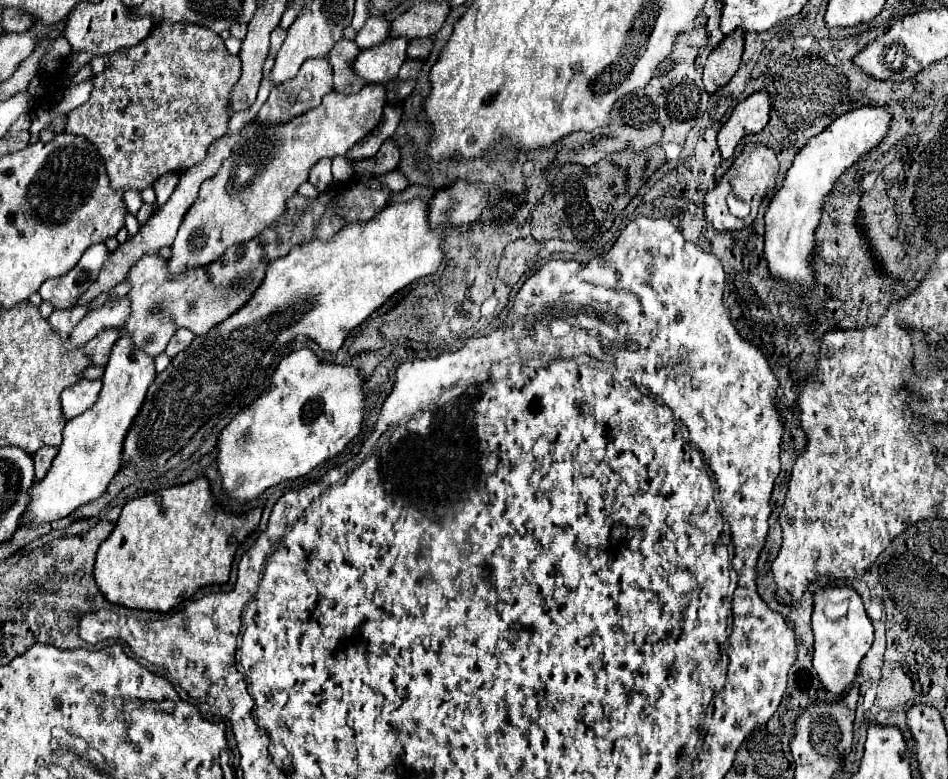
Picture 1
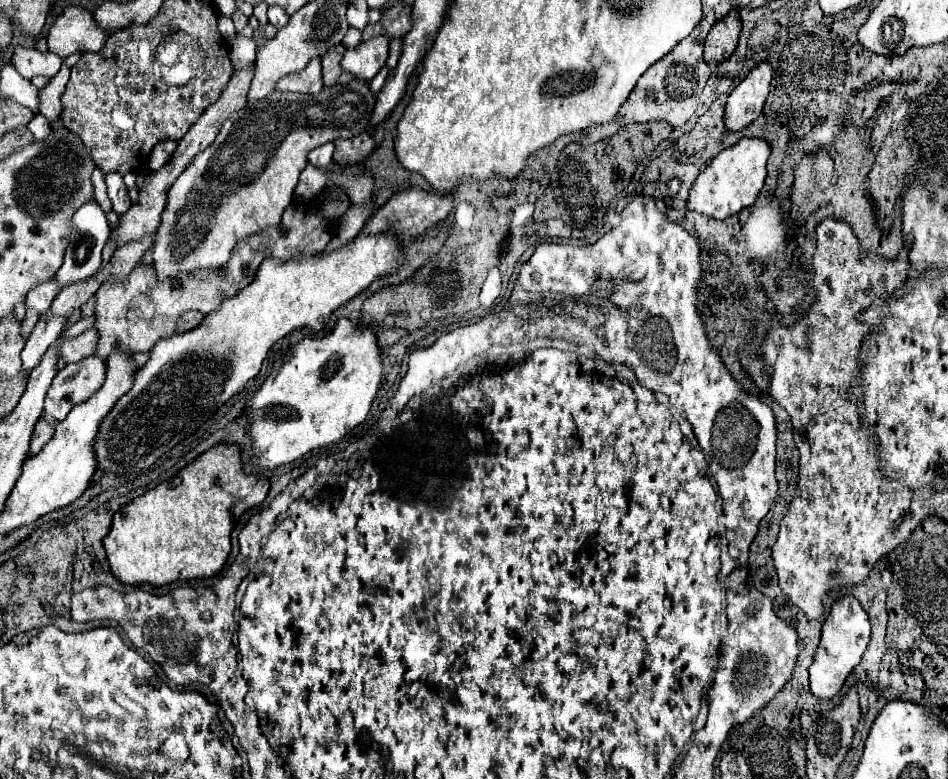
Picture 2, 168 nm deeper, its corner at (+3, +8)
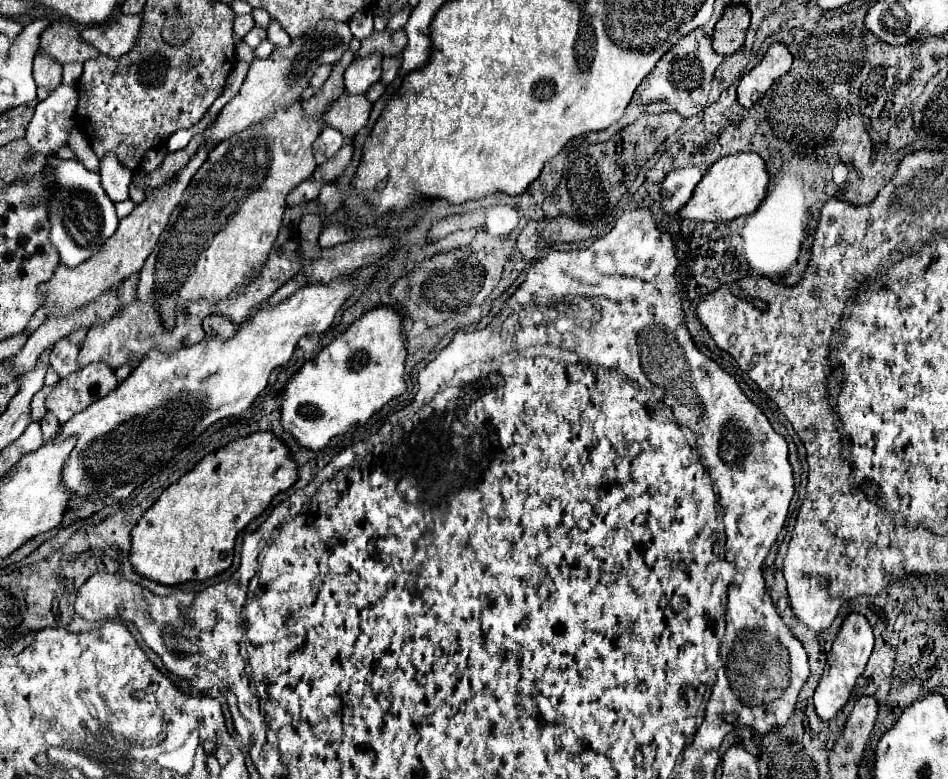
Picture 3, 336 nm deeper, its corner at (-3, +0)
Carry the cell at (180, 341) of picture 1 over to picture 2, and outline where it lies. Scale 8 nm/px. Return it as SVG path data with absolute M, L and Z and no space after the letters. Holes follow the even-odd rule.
M185 312L185 314L179 318L179 324L177 324L177 328L175 328L175 334L183 334L183 332L195 328L197 324L201 324L201 320L203 320L203 316L201 316L199 312Z

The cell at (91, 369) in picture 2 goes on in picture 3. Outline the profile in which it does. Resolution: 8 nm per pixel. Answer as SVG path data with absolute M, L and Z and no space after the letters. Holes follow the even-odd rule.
M93 362L59 380L53 394L47 398L47 408L59 418L59 422L67 422L97 398L107 396L113 388L117 388L117 384L119 380L113 368L101 362Z

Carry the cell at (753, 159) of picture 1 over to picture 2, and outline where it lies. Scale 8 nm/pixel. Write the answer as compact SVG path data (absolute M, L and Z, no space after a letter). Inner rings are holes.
M741 138L735 146L725 148L719 156L715 156L715 160L711 160L711 164L705 168L705 172L701 172L701 176L695 180L691 192L689 192L689 200L687 200L687 208L701 212L709 218L715 220L725 220L737 212L741 212L743 208L751 208L763 188L769 158L769 144L761 138Z

